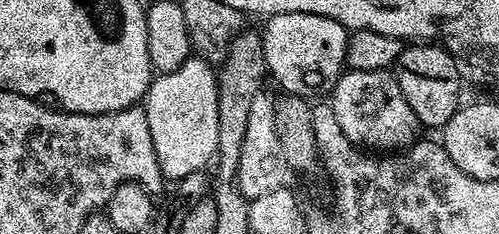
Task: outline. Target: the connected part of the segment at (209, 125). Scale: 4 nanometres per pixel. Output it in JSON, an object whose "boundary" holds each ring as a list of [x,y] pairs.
{"boundary":[[[192,57],[185,60],[177,69],[156,74],[147,87],[147,94],[141,103],[149,123],[149,137],[153,137],[153,149],[157,165],[164,180],[178,181],[206,168],[206,163],[216,158],[219,149],[219,125],[217,103],[219,97],[219,80],[217,71],[206,59]]]}

